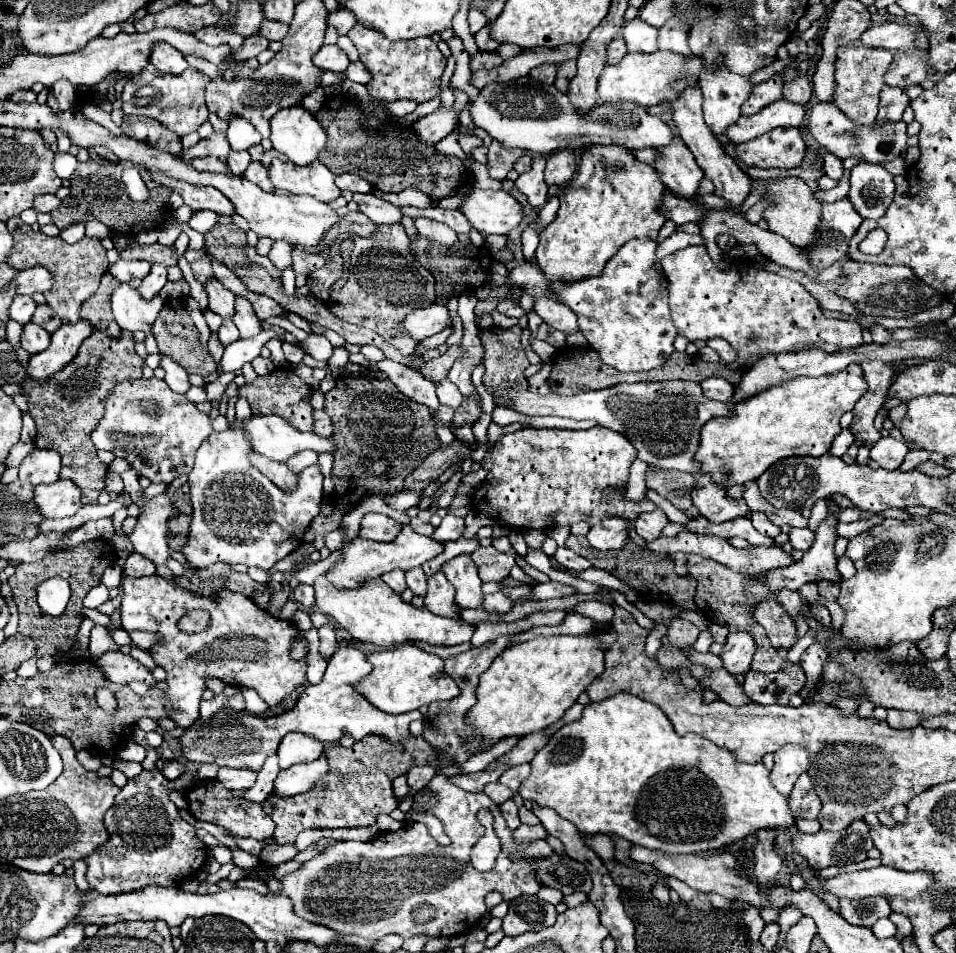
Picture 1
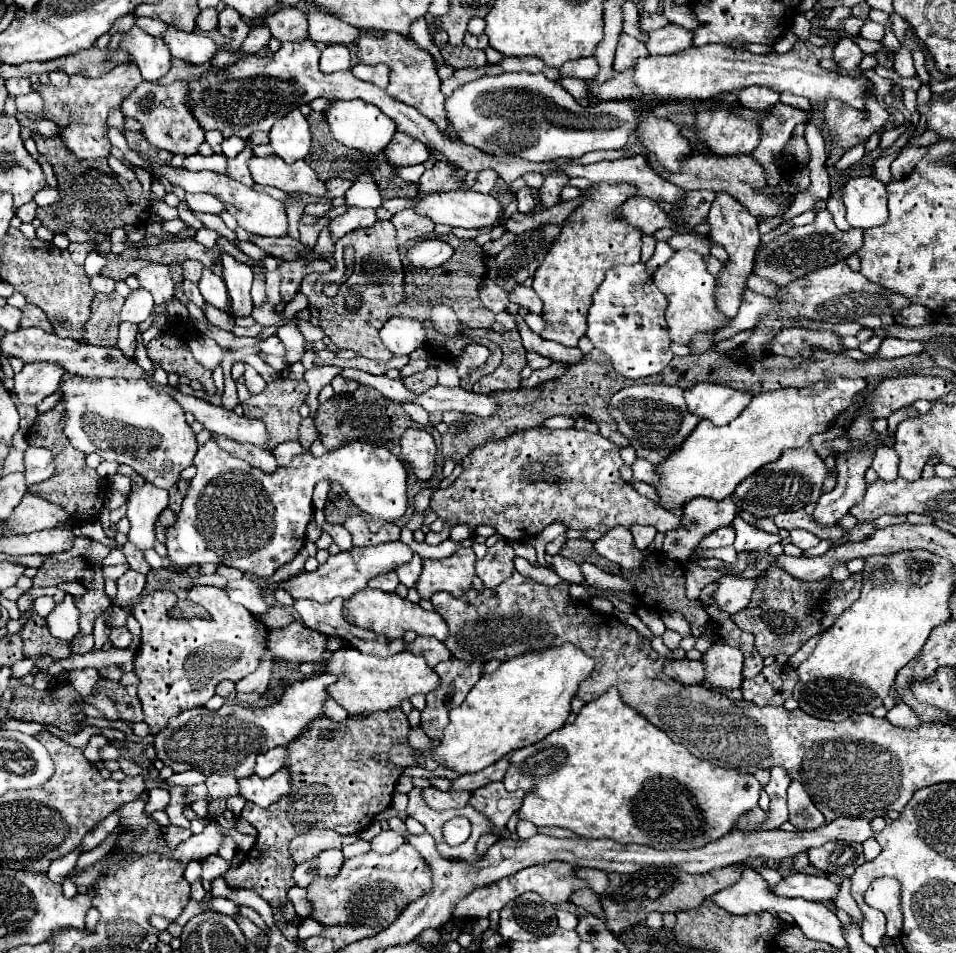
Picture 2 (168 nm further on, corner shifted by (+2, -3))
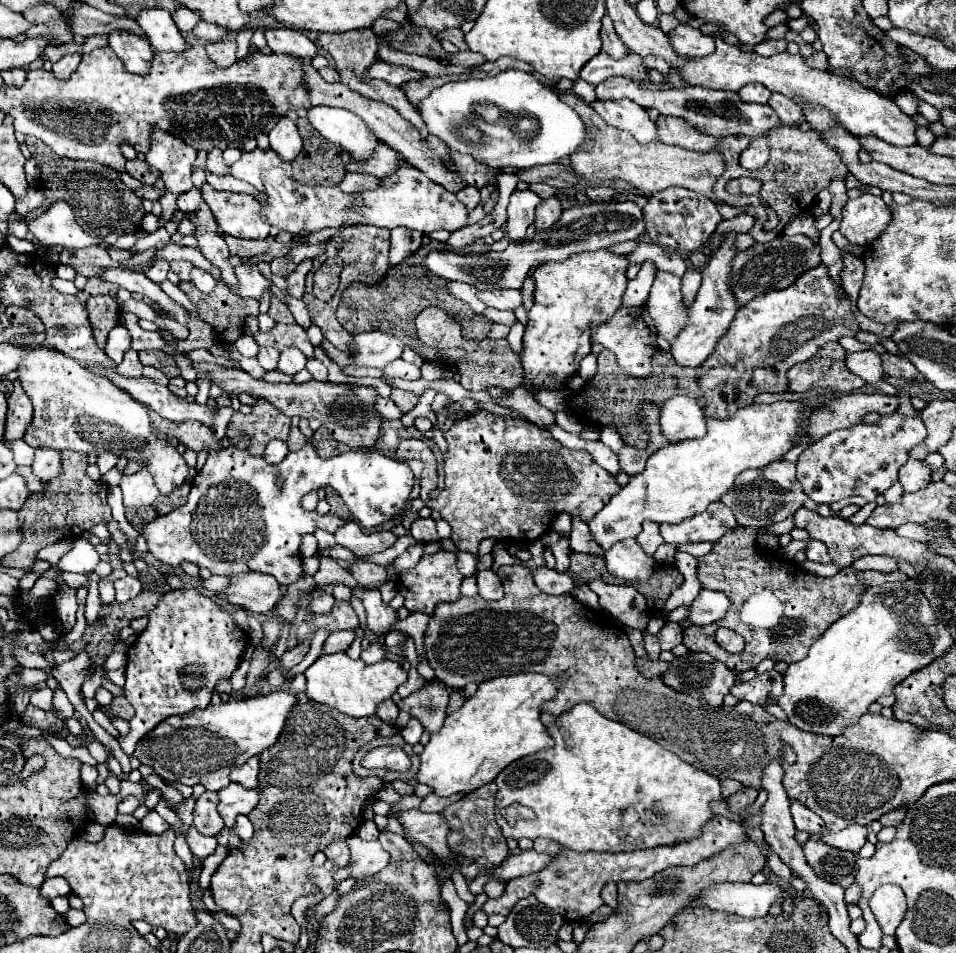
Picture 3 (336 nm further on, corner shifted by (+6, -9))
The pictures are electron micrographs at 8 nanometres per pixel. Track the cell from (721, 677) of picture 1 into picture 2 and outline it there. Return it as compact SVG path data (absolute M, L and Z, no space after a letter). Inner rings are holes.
M689 659L665 661L663 673L667 677L675 677L675 681L683 681L685 685L703 685L701 661L689 661Z

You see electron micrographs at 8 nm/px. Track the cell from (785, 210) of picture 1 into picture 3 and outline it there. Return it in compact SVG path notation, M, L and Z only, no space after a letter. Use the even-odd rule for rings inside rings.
M571 91L559 93L559 97L563 99L563 103L573 107L581 115L581 119L585 121L589 129L589 141L571 155L571 167L575 173L589 179L601 179L601 181L615 179L615 177L625 179L627 183L631 183L643 193L659 193L659 191L665 191L667 187L677 185L677 187L685 187L695 193L701 193L717 205L723 205L723 201L717 199L713 191L713 185L717 183L719 175L723 175L723 169L725 169L721 153L695 153L695 151L673 147L673 145L663 145L663 143L641 145L635 141L633 135L621 129L615 131L609 125L601 125L601 129L597 129L597 125L593 125L593 115L595 115L593 107L585 103L581 97L577 97L575 93Z

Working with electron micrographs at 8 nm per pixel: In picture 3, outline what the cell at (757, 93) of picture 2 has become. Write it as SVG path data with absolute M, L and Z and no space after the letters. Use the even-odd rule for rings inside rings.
M747 85L739 91L739 97L745 101L745 103L767 103L769 97L771 97L771 91L767 91L767 87L761 87L761 85Z

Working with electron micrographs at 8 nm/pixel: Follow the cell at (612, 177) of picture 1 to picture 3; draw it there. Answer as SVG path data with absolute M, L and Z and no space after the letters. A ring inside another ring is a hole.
M609 249L595 253L571 255L561 263L543 263L535 269L535 303L527 313L527 327L523 335L523 371L525 383L535 387L557 387L573 377L579 369L579 361L591 353L591 323L597 321L597 313L603 313L603 321L609 319L621 305L621 297L627 287L629 257L617 255Z

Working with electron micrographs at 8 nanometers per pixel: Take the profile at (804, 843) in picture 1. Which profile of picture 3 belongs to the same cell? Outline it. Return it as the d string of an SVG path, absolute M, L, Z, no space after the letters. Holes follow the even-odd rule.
M809 839L803 847L807 863L813 867L813 871L829 881L837 883L841 887L849 887L857 875L857 855L851 851L841 851L835 847L829 847L821 841Z

